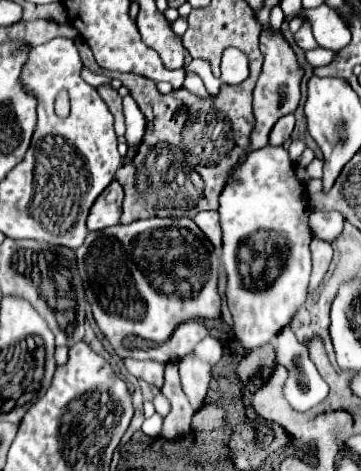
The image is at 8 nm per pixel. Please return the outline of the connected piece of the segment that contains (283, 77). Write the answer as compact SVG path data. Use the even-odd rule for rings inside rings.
M272 28L262 30L262 34L260 34L260 50L264 54L264 68L262 68L262 74L260 74L258 84L254 88L256 128L252 132L250 150L266 146L269 134L272 146L280 146L280 144L284 144L290 138L290 134L294 130L294 114L292 112L300 104L300 82L302 82L302 76L304 76L304 68L298 64L296 54L290 48L290 44L286 42L286 38L282 36L282 32L274 32ZM284 114L288 114L288 116L284 116ZM271 129L272 132L270 132Z

